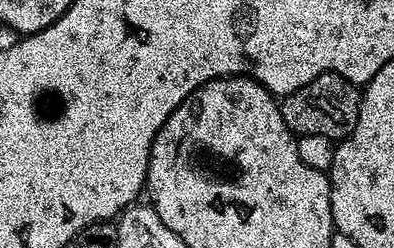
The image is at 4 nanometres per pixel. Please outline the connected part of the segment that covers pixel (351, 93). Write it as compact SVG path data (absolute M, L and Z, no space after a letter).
M331 72L316 76L316 80L304 84L304 88L296 88L296 92L285 95L280 105L284 124L288 124L288 128L295 136L307 134L341 140L348 137L356 128L361 103L362 95L359 87L353 82L344 80L344 76Z

